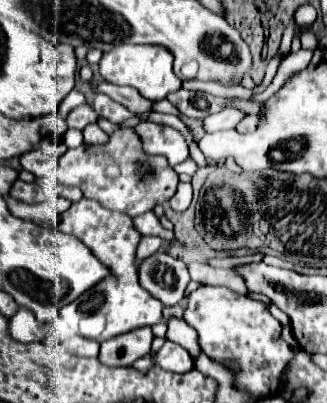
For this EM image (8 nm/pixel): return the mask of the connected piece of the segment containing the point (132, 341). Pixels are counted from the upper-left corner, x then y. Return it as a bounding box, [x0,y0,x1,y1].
[98,328,154,366]

